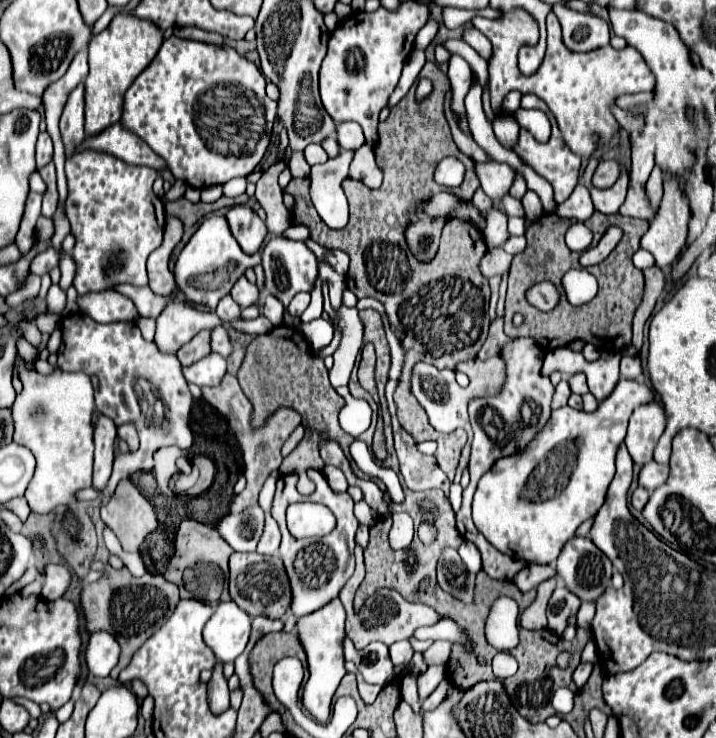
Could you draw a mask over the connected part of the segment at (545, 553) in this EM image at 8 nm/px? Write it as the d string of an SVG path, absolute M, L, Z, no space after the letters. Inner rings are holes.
M621 377L613 393L599 403L597 411L585 413L571 407L555 409L549 425L529 443L529 447L511 457L503 457L479 479L473 497L473 521L485 539L501 553L523 559L527 563L555 565L561 545L575 535L575 529L597 515L601 509L607 487L615 475L615 455L619 445L625 441L629 427L629 417L637 405L647 405L655 401L653 387L633 379ZM573 441L577 445L575 459L569 459L569 483L563 491L547 501L533 503L523 499L523 489L531 471L543 461L555 447Z

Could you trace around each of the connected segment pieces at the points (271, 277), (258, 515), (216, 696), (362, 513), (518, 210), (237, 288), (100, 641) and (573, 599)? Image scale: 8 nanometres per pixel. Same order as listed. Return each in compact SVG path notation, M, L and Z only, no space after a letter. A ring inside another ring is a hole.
M275 237L263 247L263 269L265 269L265 289L269 293L311 293L315 281L319 279L319 261L305 247L303 241L291 241L285 237Z
M255 507L239 515L229 513L219 521L217 529L235 551L255 551L263 531L263 511Z
M221 663L215 665L213 669L213 677L211 681L207 683L207 703L209 703L209 709L213 715L219 715L223 711L227 711L231 705L229 705L229 689L227 689L227 679L223 677L223 671L221 671Z
M365 501L355 503L355 517L359 519L361 525L367 525L367 527L371 527L377 521L377 513Z
M507 195L507 197L505 197L505 213L507 213L507 215L525 217L525 211L523 211L523 205L521 205L521 201L513 199L511 195Z
M243 275L231 289L231 297L241 305L241 307L249 307L259 299L259 291L253 283L247 281L247 277Z
M93 633L85 651L85 661L95 677L109 677L111 669L117 663L121 647L109 633Z
M559 581L555 593L549 601L549 607L547 607L549 629L561 637L563 631L567 629L567 625L569 625L569 617L575 617L579 607L581 607L581 601L577 599L577 595L567 591Z

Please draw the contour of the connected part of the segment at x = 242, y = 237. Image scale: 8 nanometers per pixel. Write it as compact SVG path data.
M235 205L227 211L225 219L243 253L253 255L261 251L267 237L267 225L255 211L251 211L251 207Z

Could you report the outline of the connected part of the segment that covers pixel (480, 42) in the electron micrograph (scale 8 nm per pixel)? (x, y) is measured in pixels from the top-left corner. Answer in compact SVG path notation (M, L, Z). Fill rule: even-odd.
M475 27L465 29L463 31L463 41L467 41L481 57L489 59L489 55L491 55L491 43L489 43L489 39L479 29L475 29Z

